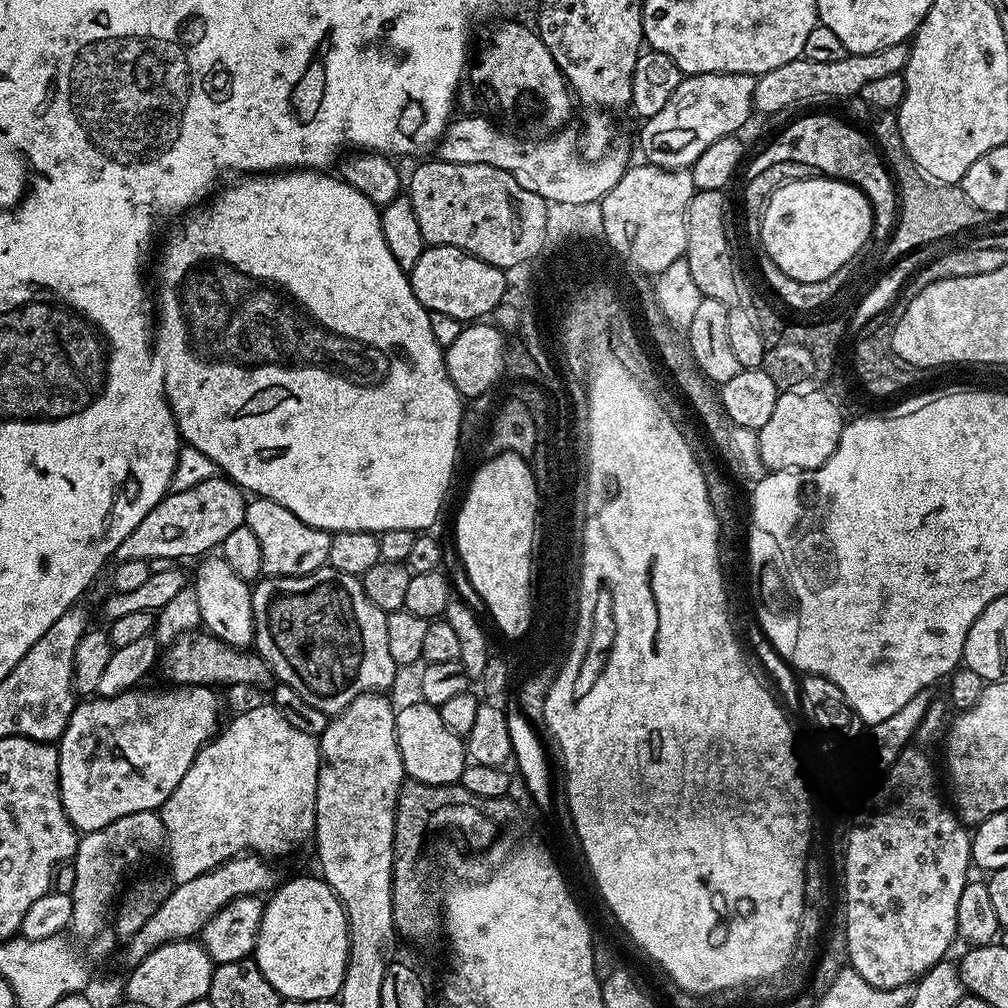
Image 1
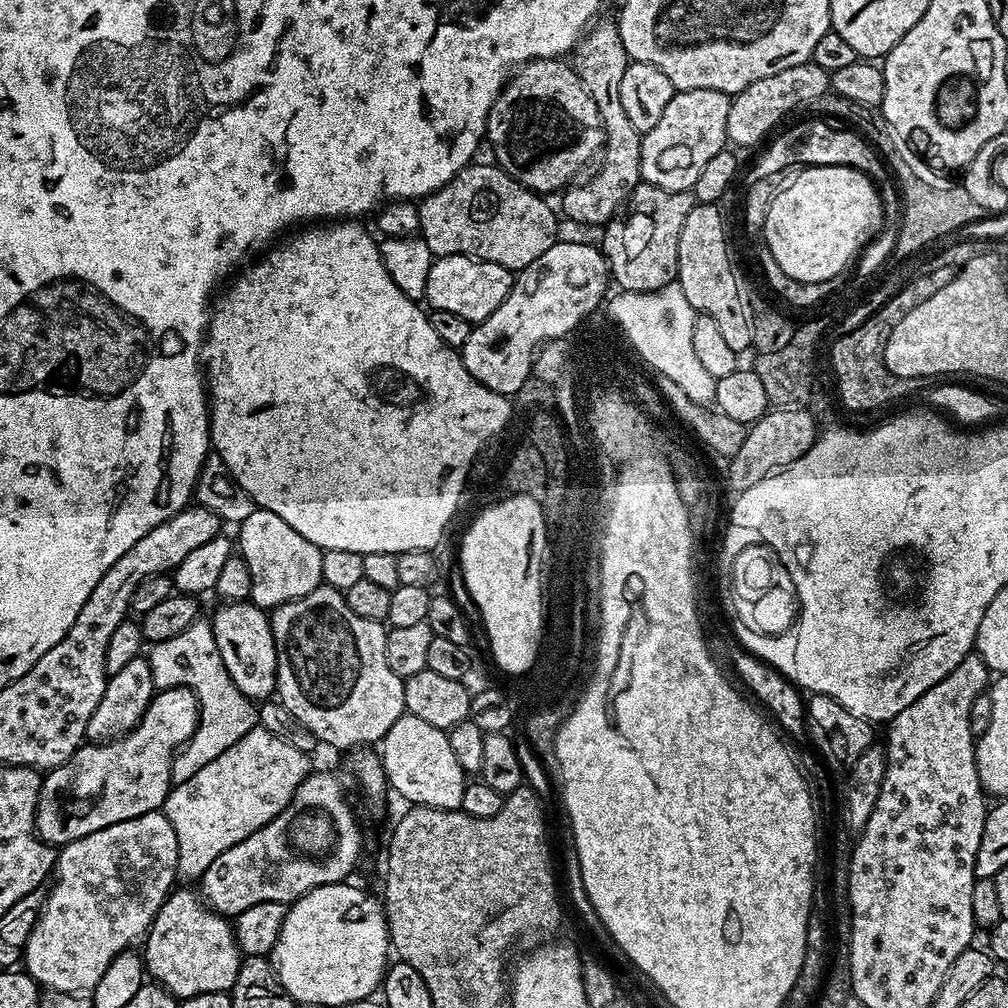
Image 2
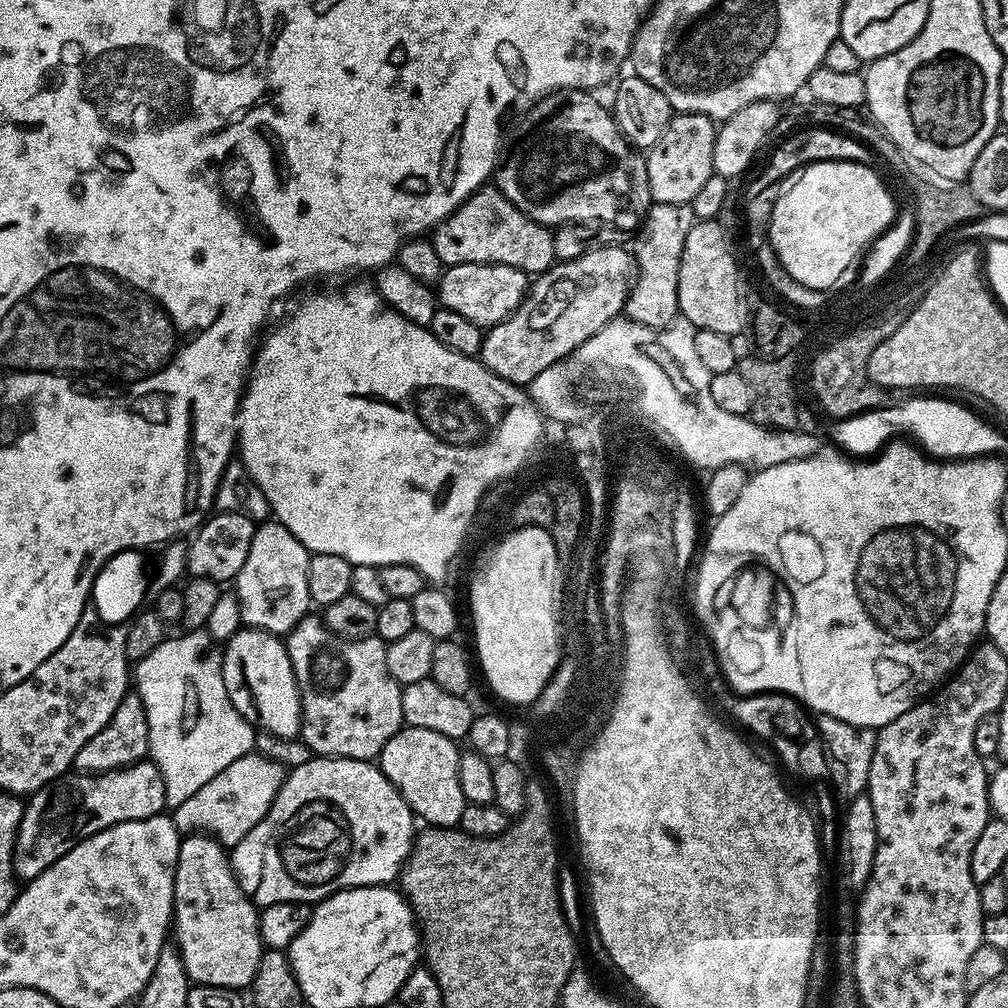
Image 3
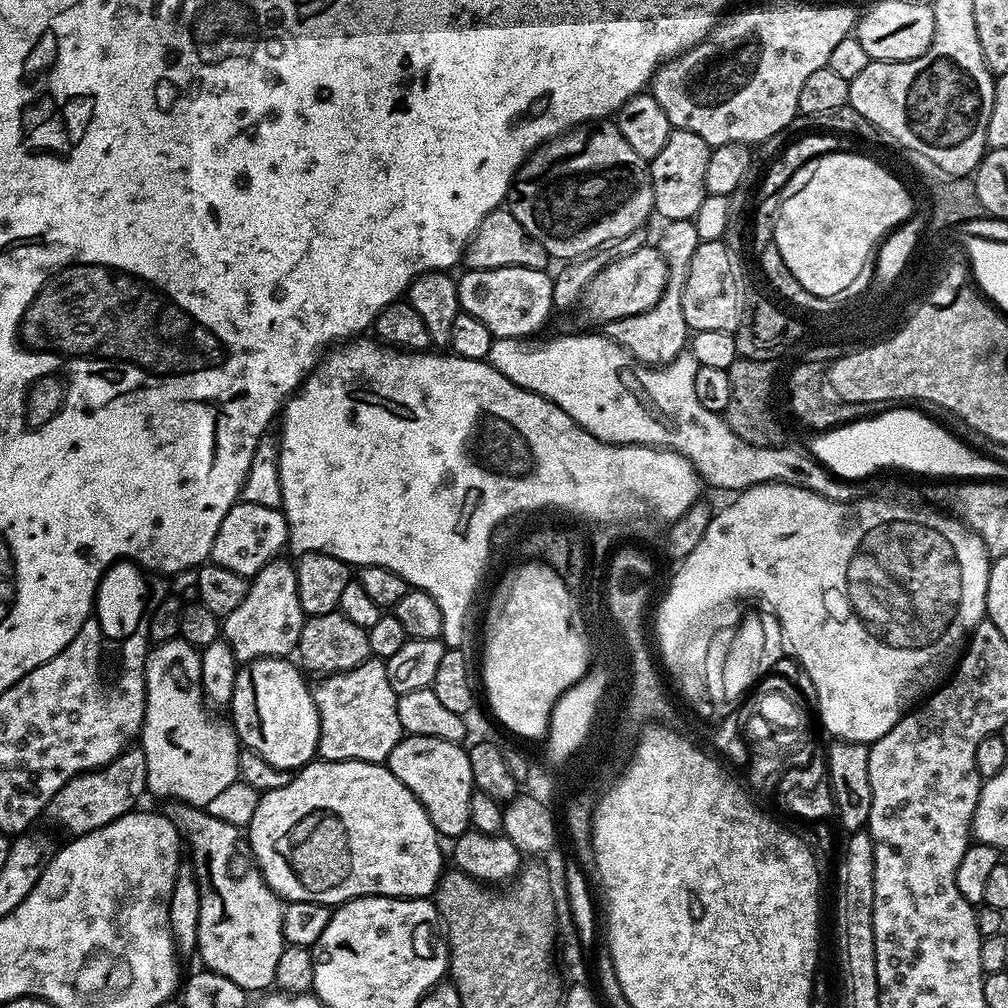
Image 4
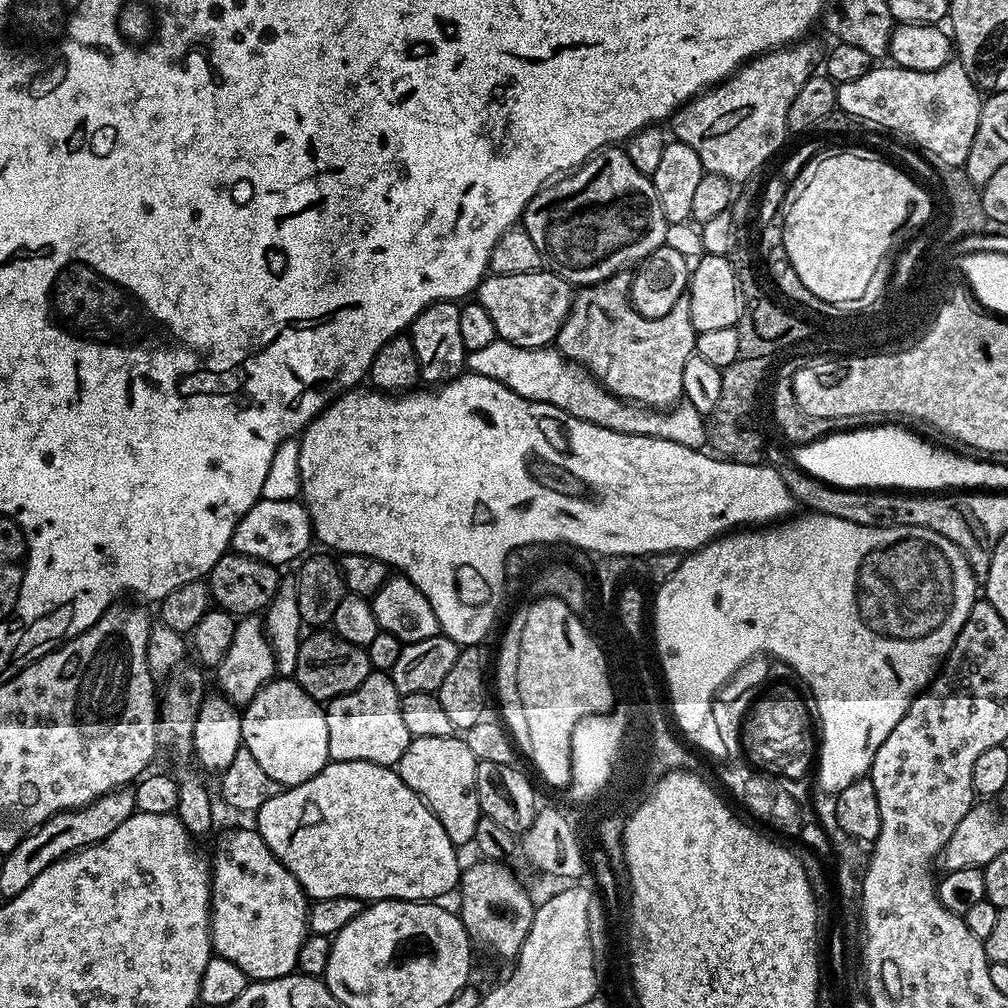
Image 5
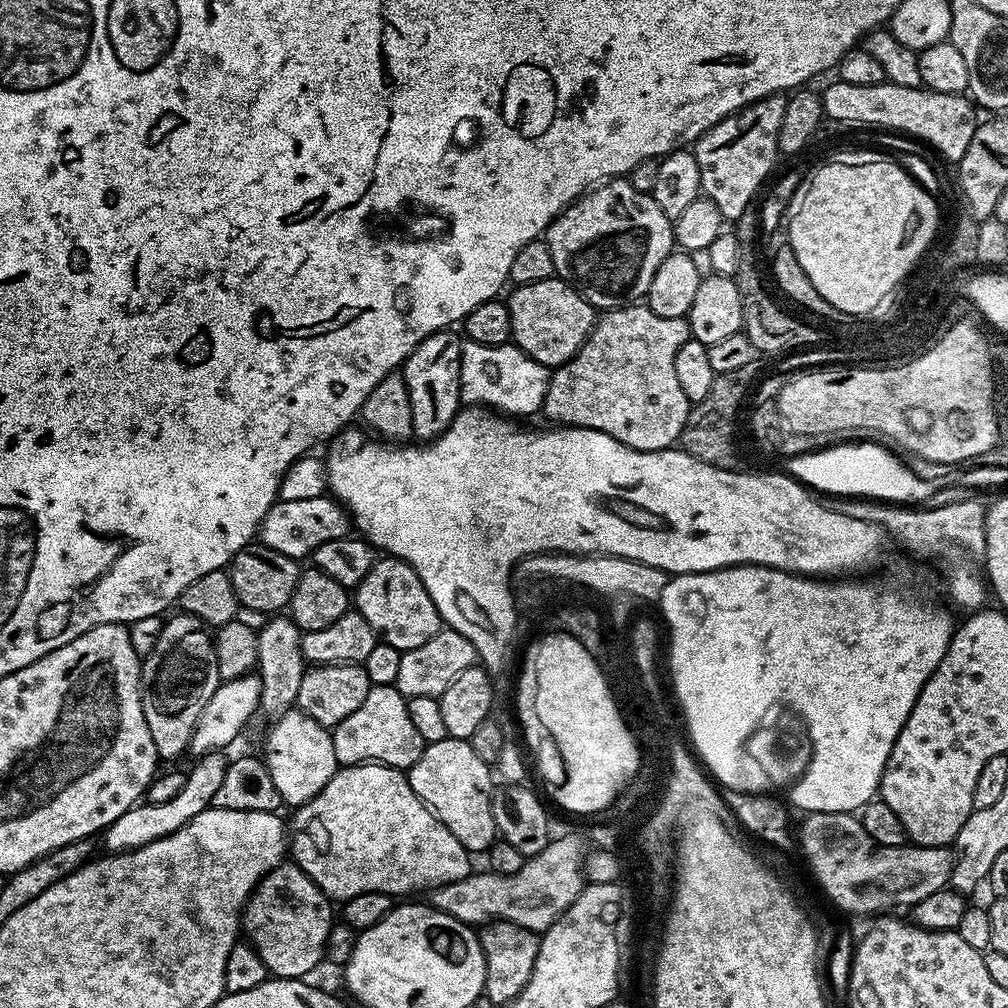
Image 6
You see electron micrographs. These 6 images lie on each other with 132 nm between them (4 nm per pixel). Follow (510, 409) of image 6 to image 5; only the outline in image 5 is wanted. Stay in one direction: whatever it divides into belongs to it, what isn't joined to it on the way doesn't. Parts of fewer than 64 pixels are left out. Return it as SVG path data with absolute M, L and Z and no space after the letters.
M498 338L483 350L470 352L466 368L469 372L494 378L494 382L502 382L522 398L553 404L566 410L574 418L594 422L603 428L635 436L657 436L663 440L678 442L687 448L703 449L708 444L705 417L694 410L694 406L681 402L667 410L657 410L621 400L614 393L607 392L582 365L565 358L555 346L523 348Z

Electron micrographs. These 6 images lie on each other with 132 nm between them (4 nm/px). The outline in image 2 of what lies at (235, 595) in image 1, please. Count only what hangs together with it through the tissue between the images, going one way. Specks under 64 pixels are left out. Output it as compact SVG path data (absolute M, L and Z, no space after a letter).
M234 600L231 602L224 602L219 605L221 608L216 613L210 616L212 621L212 633L214 634L214 642L218 642L218 654L222 654L222 662L226 666L226 670L230 674L230 678L234 682L234 686L238 686L238 690L243 696L248 697L253 702L263 702L273 695L276 691L276 647L274 646L274 634L272 633L272 622L269 613L265 609L260 608L256 604L248 600Z

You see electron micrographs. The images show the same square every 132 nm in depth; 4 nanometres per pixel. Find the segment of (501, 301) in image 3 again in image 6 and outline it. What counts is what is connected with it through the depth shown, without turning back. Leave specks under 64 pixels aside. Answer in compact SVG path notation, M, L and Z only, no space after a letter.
M553 278L517 284L511 290L513 292L509 291L506 296L512 327L511 343L521 348L530 358L549 370L555 370L587 342L598 316L592 305L571 284Z

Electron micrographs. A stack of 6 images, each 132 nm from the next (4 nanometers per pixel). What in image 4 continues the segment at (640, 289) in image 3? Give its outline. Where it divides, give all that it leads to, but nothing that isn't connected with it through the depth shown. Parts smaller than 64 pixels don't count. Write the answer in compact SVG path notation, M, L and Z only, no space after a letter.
M670 220L663 225L664 229L660 232L660 241L658 247L662 258L666 260L666 270L668 271L668 285L664 291L664 297L655 304L650 310L646 310L640 316L631 316L621 320L609 320L606 324L606 335L613 340L615 344L620 344L628 349L633 361L639 362L644 366L663 366L669 364L673 358L685 351L686 345L690 340L690 329L686 318L682 318L682 290L686 282L686 274L690 270L690 258L694 258L694 250L698 250L700 239L698 230L692 225L691 220Z

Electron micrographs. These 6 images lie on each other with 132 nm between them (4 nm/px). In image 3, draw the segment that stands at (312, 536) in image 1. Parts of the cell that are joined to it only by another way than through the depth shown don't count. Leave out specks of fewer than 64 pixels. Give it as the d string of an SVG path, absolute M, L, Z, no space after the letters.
M260 522L255 525L253 541L246 562L234 579L234 595L240 603L240 619L249 628L273 632L283 637L302 617L309 615L312 599L306 583L309 551L286 526L279 522Z

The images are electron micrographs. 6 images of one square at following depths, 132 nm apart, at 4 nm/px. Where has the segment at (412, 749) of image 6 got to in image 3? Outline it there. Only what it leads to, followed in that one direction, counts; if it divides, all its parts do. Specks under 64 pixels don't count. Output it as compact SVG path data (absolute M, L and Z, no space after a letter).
M309 614L286 633L286 643L294 678L300 695L300 736L304 744L318 756L341 756L351 760L375 761L382 746L399 732L402 718L402 685L386 670L388 645L373 634L361 640L347 640L336 636L319 615Z

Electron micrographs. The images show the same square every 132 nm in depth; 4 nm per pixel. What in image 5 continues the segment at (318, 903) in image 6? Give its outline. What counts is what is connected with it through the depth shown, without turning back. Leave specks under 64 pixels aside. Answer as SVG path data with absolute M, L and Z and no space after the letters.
M251 827L248 828L236 828L233 832L226 833L221 838L220 845L216 848L216 864L214 860L214 875L211 877L212 906L210 909L210 923L212 926L213 953L222 958L226 958L230 962L234 962L234 966L239 966L248 976L249 981L255 982L258 980L273 980L274 978L290 976L297 971L298 950L302 946L304 937L309 935L308 909L310 907L310 900L309 897L305 896L302 886L296 881L294 874L290 874L290 870L286 870L286 866L282 866L278 862L278 858L270 850L270 846L266 846L266 842L261 838L260 833Z

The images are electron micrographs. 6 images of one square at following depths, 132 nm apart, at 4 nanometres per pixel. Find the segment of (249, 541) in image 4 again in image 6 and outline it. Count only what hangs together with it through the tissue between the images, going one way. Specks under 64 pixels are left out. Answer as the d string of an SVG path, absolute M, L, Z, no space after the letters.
M329 495L305 501L286 502L279 499L272 504L266 518L260 523L258 538L265 548L277 550L295 560L302 560L302 557L309 557L323 542L349 535L351 526L351 519L344 506Z

